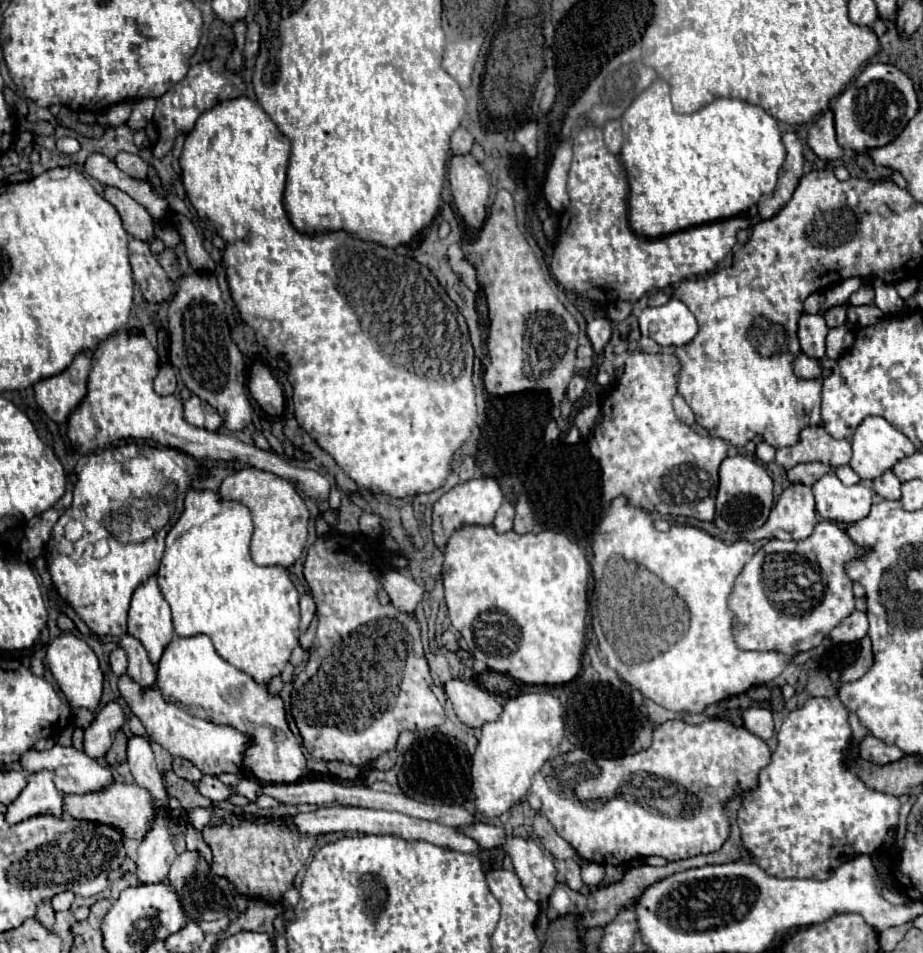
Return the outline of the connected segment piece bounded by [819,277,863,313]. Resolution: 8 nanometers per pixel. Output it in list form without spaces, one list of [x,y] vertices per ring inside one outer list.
[[[847,277],[847,279],[843,279],[843,281],[831,285],[831,287],[827,289],[827,293],[825,293],[827,301],[825,301],[825,305],[821,307],[819,313],[825,313],[827,309],[831,309],[831,307],[835,307],[835,305],[847,303],[849,295],[855,293],[861,285],[863,285],[863,279],[861,279],[861,277]]]

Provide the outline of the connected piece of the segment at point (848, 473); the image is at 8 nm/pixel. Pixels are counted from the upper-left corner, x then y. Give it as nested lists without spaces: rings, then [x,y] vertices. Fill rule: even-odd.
[[[849,465],[837,467],[837,469],[835,469],[835,475],[839,477],[839,481],[841,481],[843,485],[855,485],[855,483],[861,481],[861,479],[857,477],[857,473],[853,473],[853,469],[851,469]]]

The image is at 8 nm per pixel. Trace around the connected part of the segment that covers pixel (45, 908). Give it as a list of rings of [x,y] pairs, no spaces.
[[[41,903],[37,907],[37,921],[47,929],[53,931],[53,923],[55,923],[55,913],[51,909],[51,903]]]

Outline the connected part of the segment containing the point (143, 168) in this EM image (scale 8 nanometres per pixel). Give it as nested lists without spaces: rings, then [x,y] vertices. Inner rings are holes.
[[[119,153],[115,157],[115,165],[125,171],[127,175],[131,175],[133,179],[145,179],[149,165],[147,161],[143,161],[139,155],[131,155],[131,153]]]

